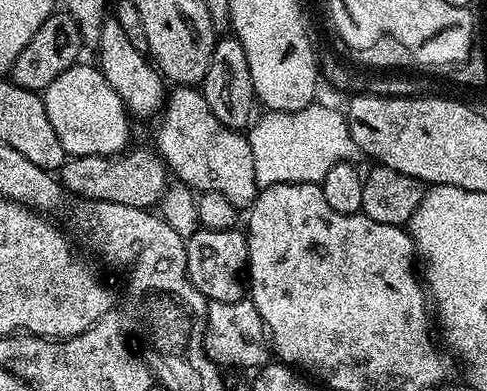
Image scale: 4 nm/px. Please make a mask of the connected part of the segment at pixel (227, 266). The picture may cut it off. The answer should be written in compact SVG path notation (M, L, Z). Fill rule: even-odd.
M198 227L197 233L186 239L187 276L209 302L239 302L247 296L247 265L249 241L244 231L207 230Z

